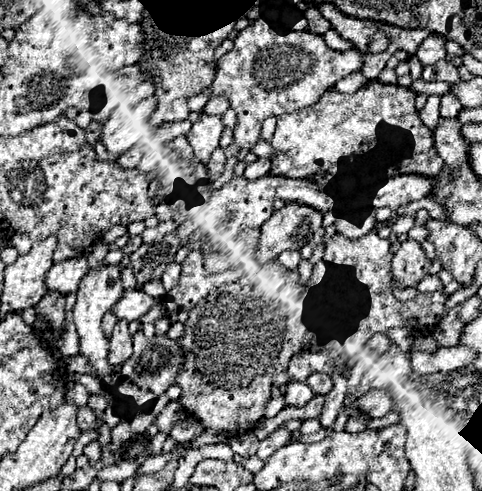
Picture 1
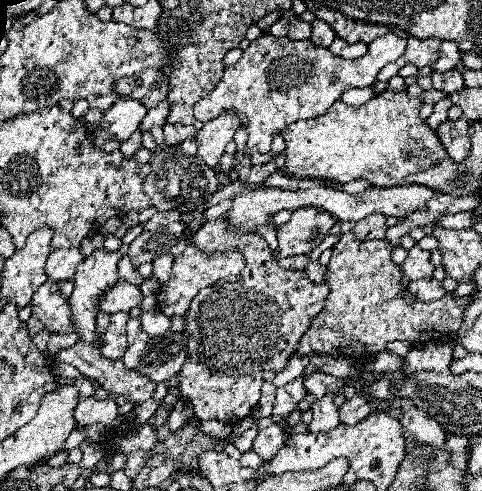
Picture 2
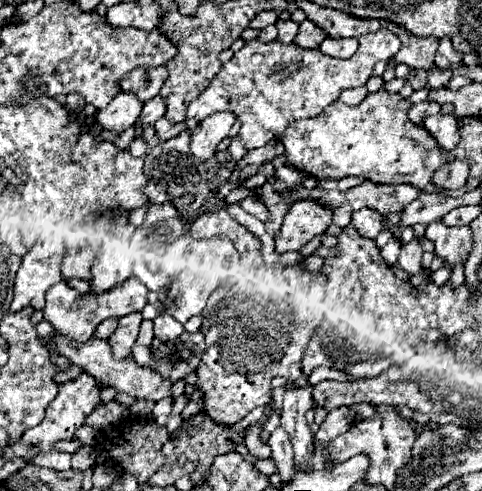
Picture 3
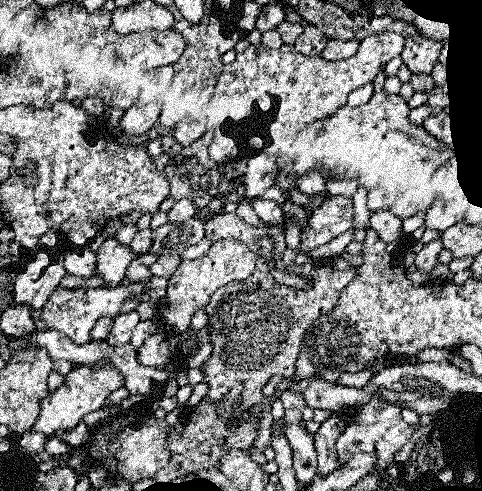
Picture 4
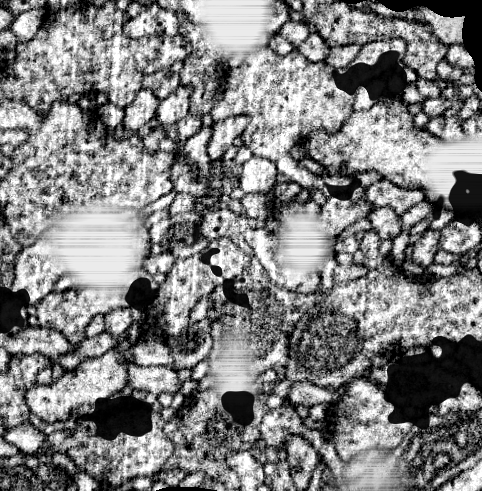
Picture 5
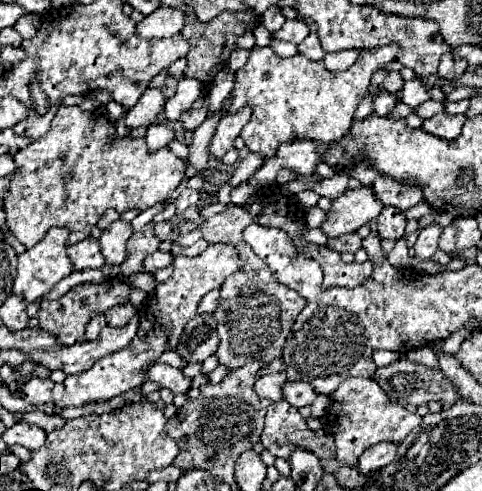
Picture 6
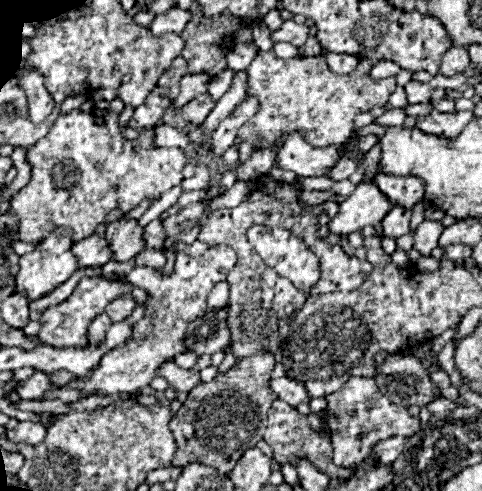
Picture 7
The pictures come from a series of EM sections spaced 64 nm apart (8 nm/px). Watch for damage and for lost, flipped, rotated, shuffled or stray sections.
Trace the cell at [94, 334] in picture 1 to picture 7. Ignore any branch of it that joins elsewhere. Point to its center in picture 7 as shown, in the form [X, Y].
[124, 238]

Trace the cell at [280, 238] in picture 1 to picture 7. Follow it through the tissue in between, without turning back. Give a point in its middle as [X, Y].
[368, 206]

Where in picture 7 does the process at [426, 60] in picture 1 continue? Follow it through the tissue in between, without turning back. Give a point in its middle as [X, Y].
[481, 55]

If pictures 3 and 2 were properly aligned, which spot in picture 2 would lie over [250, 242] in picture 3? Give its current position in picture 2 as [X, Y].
[259, 244]

